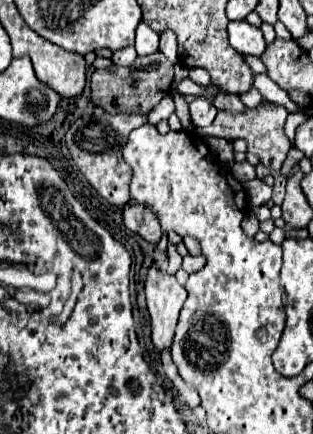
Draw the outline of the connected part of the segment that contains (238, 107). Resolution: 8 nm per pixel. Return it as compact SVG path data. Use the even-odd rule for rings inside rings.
M223 92L213 100L213 104L217 110L229 110L229 112L243 112L245 110L245 106L241 104L237 94L225 94Z

